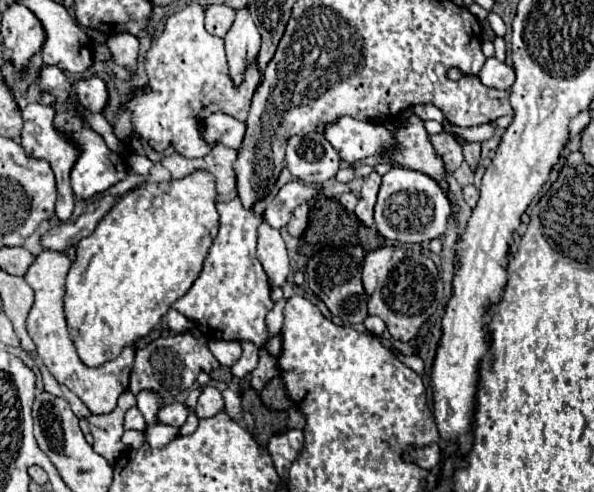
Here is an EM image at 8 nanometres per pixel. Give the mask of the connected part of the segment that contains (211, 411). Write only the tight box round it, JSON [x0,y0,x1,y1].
[195,386,225,418]

